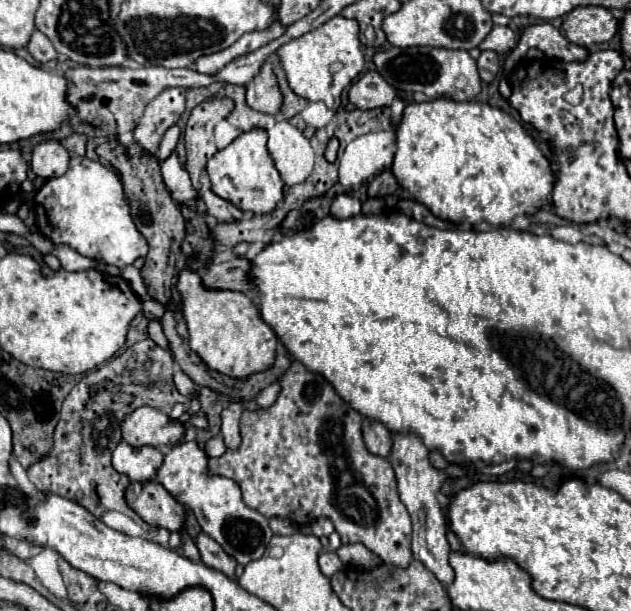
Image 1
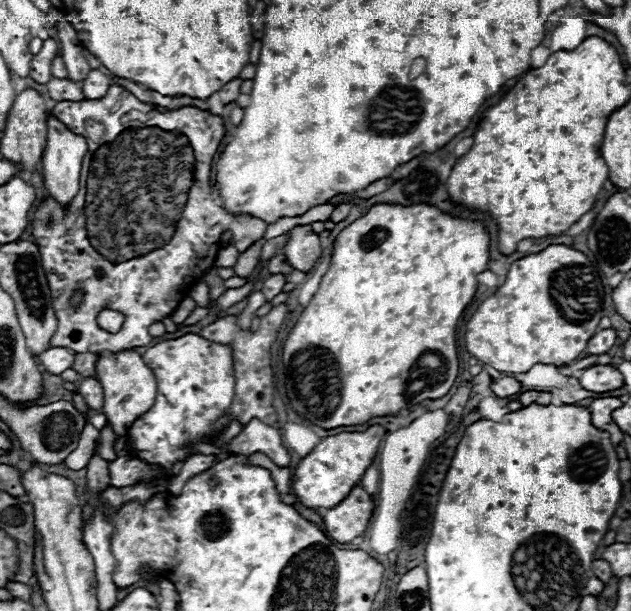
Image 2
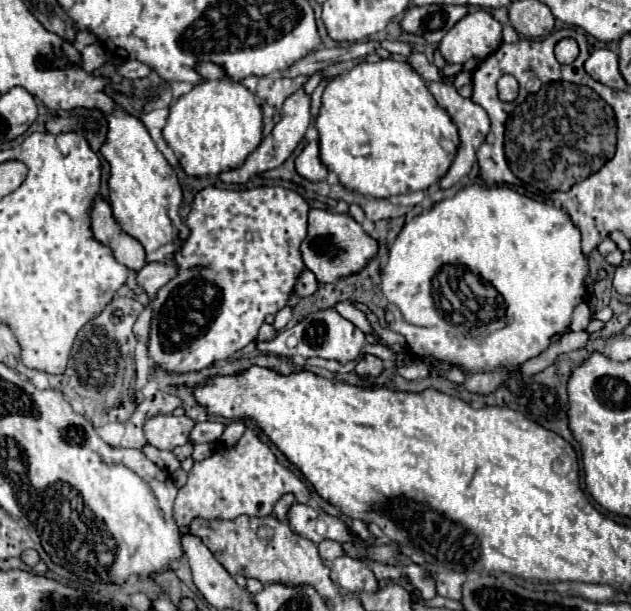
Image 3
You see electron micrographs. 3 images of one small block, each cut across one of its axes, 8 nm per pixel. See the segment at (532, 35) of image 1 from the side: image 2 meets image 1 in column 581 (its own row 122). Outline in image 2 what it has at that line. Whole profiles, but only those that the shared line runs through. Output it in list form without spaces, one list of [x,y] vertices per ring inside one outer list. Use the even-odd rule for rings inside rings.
[[[48,116],[46,126],[48,126],[48,142],[46,142],[46,152],[44,152],[44,158],[42,158],[42,164],[40,164],[40,174],[42,174],[44,186],[48,188],[48,194],[54,196],[60,204],[68,204],[78,192],[82,158],[84,158],[84,154],[88,150],[86,138],[70,132],[54,116]]]

